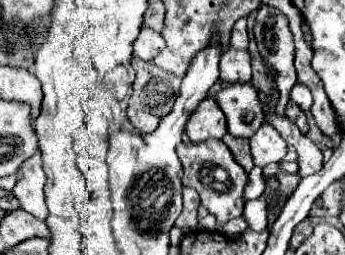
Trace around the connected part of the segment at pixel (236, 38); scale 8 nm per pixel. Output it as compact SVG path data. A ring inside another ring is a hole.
M245 17L235 21L235 25L231 29L231 45L229 45L229 49L247 51L247 31L245 31L245 27L247 27L247 19Z

